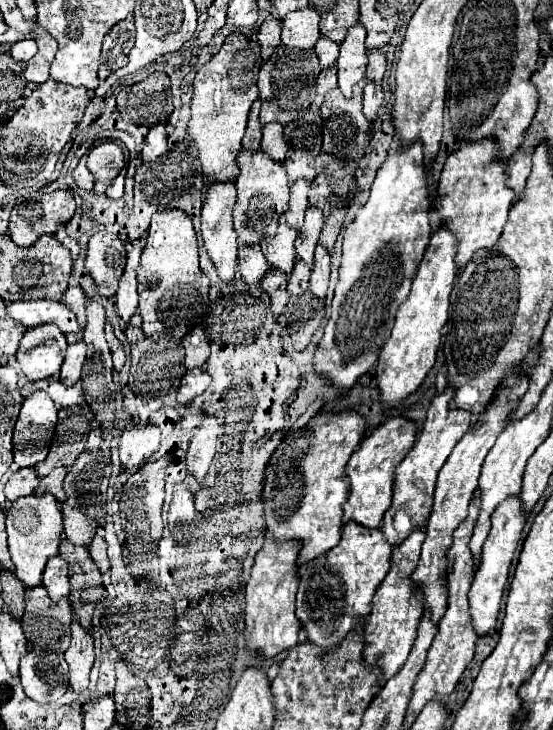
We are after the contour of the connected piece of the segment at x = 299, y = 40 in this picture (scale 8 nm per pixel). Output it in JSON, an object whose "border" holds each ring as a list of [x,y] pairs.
{"border":[[[312,8],[290,12],[282,22],[282,42],[290,48],[314,48],[320,38],[320,16]]]}

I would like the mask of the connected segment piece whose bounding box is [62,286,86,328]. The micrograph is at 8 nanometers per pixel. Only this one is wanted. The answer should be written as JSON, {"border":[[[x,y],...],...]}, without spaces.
{"border":[[[70,286],[66,290],[66,296],[62,298],[62,302],[72,310],[76,312],[76,318],[78,318],[78,324],[82,328],[86,328],[86,296],[82,292],[80,286]]]}

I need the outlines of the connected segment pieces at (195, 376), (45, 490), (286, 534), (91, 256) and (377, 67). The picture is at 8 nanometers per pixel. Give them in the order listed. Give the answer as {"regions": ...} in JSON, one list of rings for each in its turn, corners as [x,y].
{"regions":[[[[196,368],[184,374],[180,388],[178,388],[178,404],[188,406],[198,394],[202,394],[210,384],[210,376],[204,368]]],[[[56,468],[52,470],[48,476],[40,478],[40,484],[38,488],[34,490],[34,494],[52,494],[56,496],[60,502],[66,500],[66,494],[64,494],[64,488],[62,488],[62,480],[66,476],[66,468]]],[[[346,408],[336,412],[322,412],[308,420],[306,426],[298,428],[296,432],[288,434],[278,448],[274,450],[268,466],[266,466],[266,480],[264,480],[264,512],[266,512],[266,534],[274,540],[300,540],[300,564],[320,556],[322,552],[330,550],[340,542],[342,532],[342,506],[348,498],[348,480],[346,480],[346,464],[362,436],[366,432],[366,420],[354,408]]],[[[98,232],[88,240],[86,270],[92,276],[100,296],[110,298],[116,294],[124,266],[126,266],[126,248],[118,240],[118,236]]],[[[370,50],[368,52],[368,68],[366,68],[366,80],[372,82],[382,82],[382,76],[386,72],[386,58],[380,50]]]]}

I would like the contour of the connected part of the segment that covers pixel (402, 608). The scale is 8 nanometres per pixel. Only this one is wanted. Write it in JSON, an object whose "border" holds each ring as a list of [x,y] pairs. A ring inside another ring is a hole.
{"border":[[[426,526],[424,528],[416,528],[402,544],[398,544],[396,548],[392,548],[392,568],[386,574],[386,578],[382,580],[380,588],[374,594],[372,600],[372,612],[366,620],[368,628],[366,628],[366,650],[364,650],[364,658],[368,664],[376,664],[382,666],[384,670],[384,680],[388,680],[390,676],[394,676],[398,672],[398,668],[406,662],[406,656],[416,640],[416,628],[418,622],[422,618],[424,612],[424,604],[422,604],[422,588],[412,580],[412,572],[418,564],[418,556],[420,556],[420,544],[426,538]]]}

